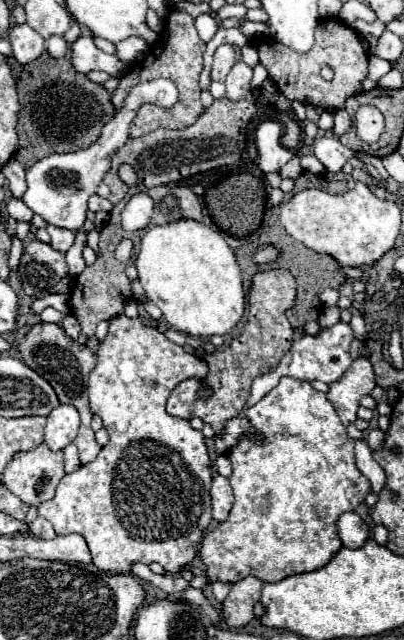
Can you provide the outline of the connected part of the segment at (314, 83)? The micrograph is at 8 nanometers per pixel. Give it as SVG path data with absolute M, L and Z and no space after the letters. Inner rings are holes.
M325 19L315 31L315 45L307 53L297 53L295 49L285 47L273 37L263 37L251 41L259 53L259 63L267 69L269 79L289 101L301 101L319 105L327 111L339 111L345 105L345 99L361 93L361 83L367 77L367 51L359 35L339 19ZM323 65L331 65L335 77L333 81L323 81L319 71Z

